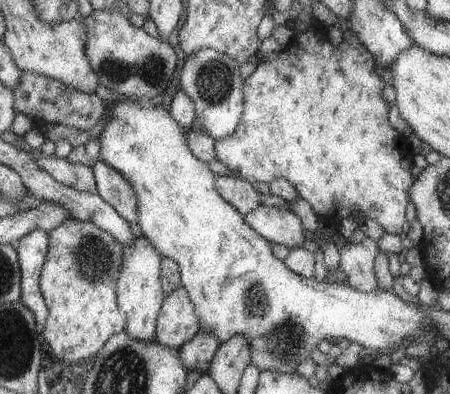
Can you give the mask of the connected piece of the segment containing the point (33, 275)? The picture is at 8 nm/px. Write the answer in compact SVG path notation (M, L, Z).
M37 229L23 236L17 243L22 271L21 301L35 313L39 324L45 324L50 316L49 306L42 293L42 268L49 256L50 233Z

